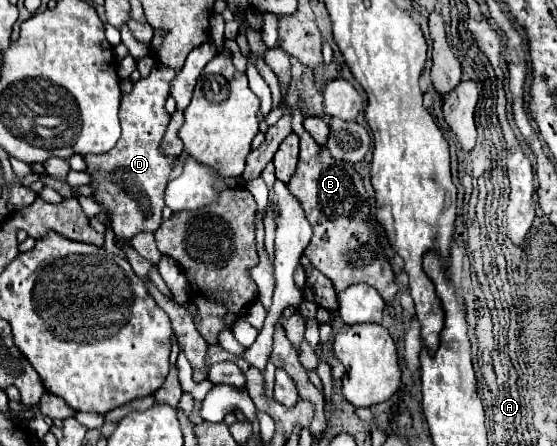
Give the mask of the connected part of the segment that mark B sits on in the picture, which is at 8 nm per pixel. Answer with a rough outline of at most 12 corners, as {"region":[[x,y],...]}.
{"region":[[292,112],[288,182],[314,236],[306,256],[336,292],[398,292],[362,178]]}

